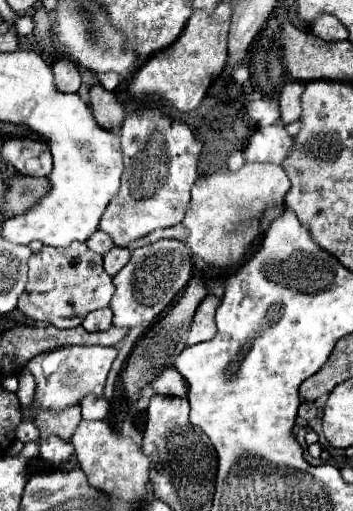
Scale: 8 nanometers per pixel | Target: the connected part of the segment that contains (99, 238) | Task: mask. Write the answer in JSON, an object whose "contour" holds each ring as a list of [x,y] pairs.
{"contour":[[[96,231],[88,241],[86,241],[86,245],[92,249],[92,251],[96,251],[96,253],[100,253],[100,255],[106,255],[112,247],[114,247],[114,243],[112,243],[112,239],[108,237],[108,235],[104,235],[102,231]]]}

